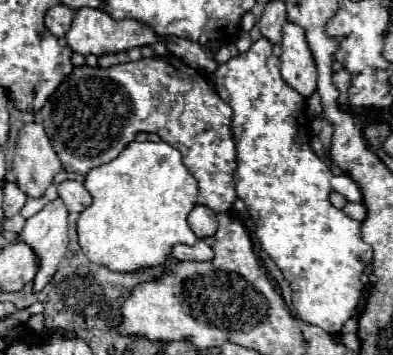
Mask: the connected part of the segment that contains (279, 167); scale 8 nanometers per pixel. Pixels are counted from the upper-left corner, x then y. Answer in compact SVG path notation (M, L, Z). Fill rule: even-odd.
M259 39L251 45L251 49L247 53L241 53L237 55L235 59L219 65L219 69L215 71L215 87L217 87L217 93L219 97L233 109L233 119L231 119L231 135L233 135L233 141L235 141L235 149L237 149L237 169L235 169L235 191L237 191L237 197L245 201L247 205L247 213L251 215L253 223L255 223L255 235L263 247L263 251L275 261L275 265L281 269L283 277L289 281L291 289L293 289L293 309L295 309L295 315L301 317L305 323L309 325L317 325L321 329L325 329L327 333L331 335L337 335L343 327L343 323L355 315L357 307L359 307L359 301L363 297L363 283L361 283L361 273L365 271L367 263L371 261L373 257L373 249L371 245L367 245L363 239L361 239L361 223L347 217L343 211L335 209L331 203L329 203L329 193L331 191L339 191L347 201L361 201L363 195L359 191L359 187L355 185L355 181L351 181L351 177L347 175L333 175L331 169L311 151L309 147L309 119L307 115L303 113L305 111L305 97L301 97L299 93L295 93L295 89L291 89L281 73L279 73L279 57L273 55L271 51L271 43L267 39Z

